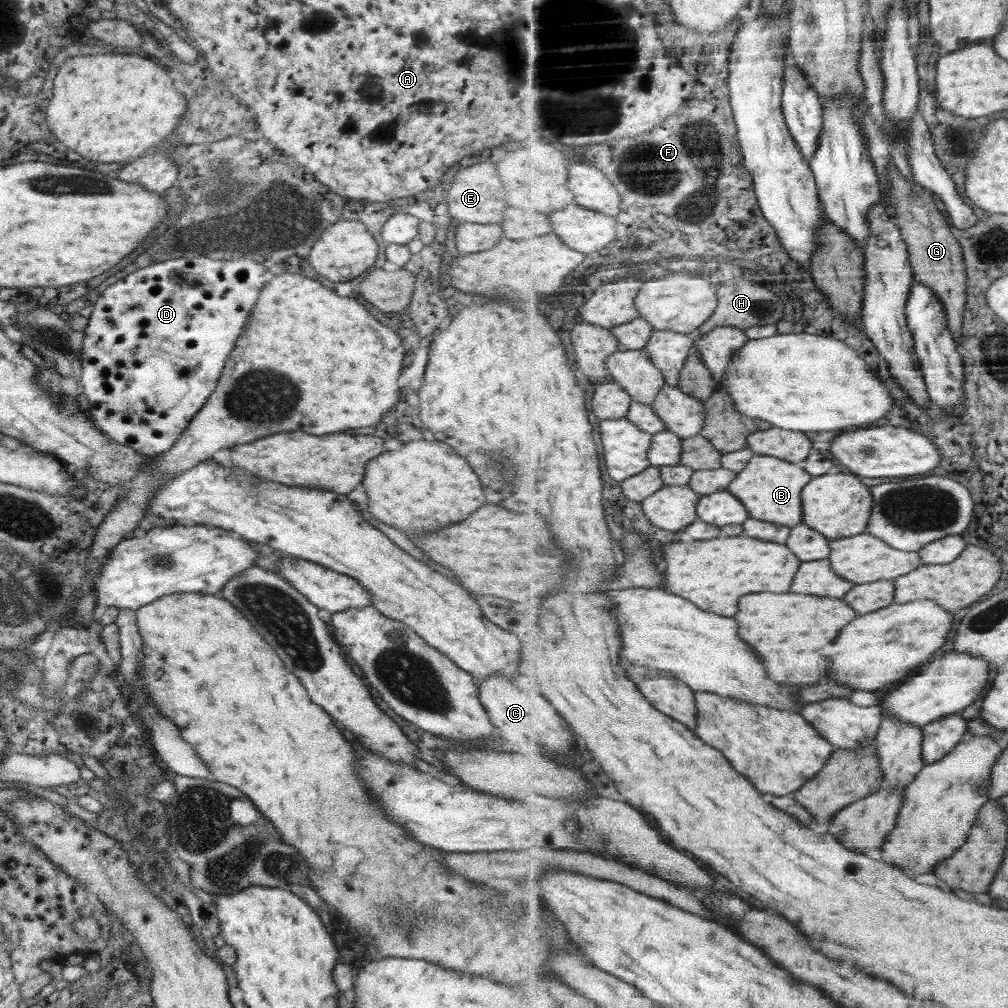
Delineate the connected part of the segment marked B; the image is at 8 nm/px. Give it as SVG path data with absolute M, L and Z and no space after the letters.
M758 455L739 474L738 480L727 489L743 500L751 512L751 518L792 527L804 523L803 492L816 477L801 464L776 456Z

